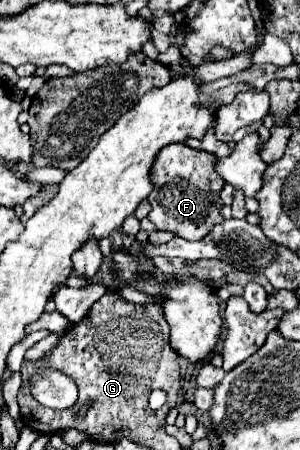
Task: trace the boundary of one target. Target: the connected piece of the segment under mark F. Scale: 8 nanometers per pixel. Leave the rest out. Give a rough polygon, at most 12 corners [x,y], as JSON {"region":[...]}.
{"region":[[185,144],[151,166],[149,218],[203,238],[223,206],[217,158]]}

